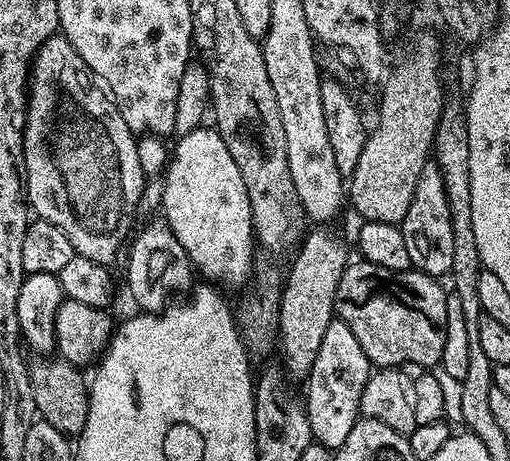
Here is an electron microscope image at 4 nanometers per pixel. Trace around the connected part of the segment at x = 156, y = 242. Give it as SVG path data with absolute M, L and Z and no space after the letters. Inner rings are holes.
M162 218L151 220L138 232L139 229L129 244L131 257L127 260L127 288L131 291L132 298L143 307L140 309L144 313L154 314L163 311L165 302L172 299L171 292L192 287L193 269L191 260L181 247L181 242L177 242L177 234L173 234L166 220Z

